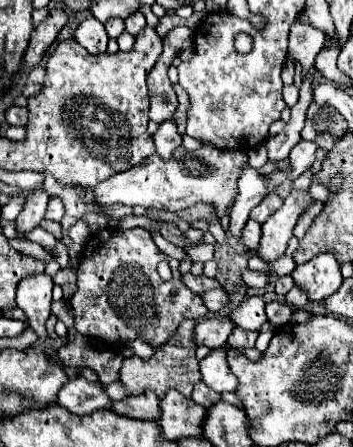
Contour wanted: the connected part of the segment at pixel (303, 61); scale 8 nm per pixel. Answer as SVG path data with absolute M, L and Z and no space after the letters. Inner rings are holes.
M299 20L291 26L291 34L289 34L289 58L295 58L303 66L301 78L307 78L309 70L313 68L315 56L317 56L317 52L325 44L325 36L327 36L325 30L313 28L313 26L305 26Z

